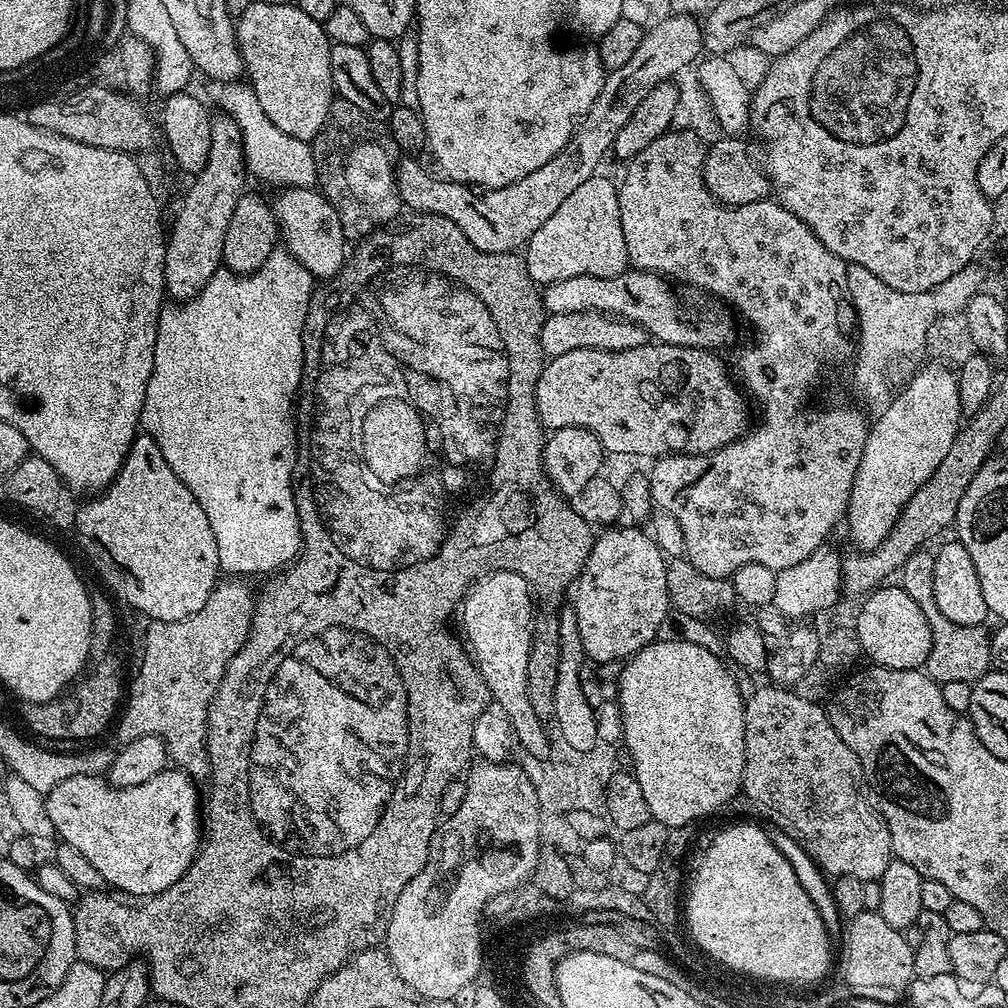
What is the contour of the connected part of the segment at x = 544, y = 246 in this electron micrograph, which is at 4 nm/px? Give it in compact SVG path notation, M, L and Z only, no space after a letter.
M597 174L582 182L554 215L542 222L528 239L522 252L524 265L537 286L562 282L562 278L597 276L610 278L629 271L626 238L622 238L622 222L618 210L618 188Z

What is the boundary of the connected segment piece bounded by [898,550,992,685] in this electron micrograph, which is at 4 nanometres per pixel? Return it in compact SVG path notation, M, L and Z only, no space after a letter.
M928 550L912 552L898 573L899 587L903 588L906 594L910 594L910 598L919 602L932 631L932 645L928 655L926 674L939 685L946 682L966 682L973 685L992 668L989 629L984 626L958 626L958 622L950 622L950 618L946 618L946 614L938 610L932 597L936 557L931 551L926 551Z

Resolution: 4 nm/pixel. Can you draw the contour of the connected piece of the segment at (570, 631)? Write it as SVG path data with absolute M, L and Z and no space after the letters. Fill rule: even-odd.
M568 606L557 615L558 638L561 644L560 661L557 668L557 685L554 689L554 728L558 736L575 751L595 753L596 743L600 740L600 724L596 721L596 712L584 693L584 684L580 681L580 663L585 663L582 634L578 634L578 618L575 607Z

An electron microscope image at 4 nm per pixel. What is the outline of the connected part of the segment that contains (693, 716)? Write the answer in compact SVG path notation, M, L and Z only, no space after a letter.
M655 639L623 665L621 678L618 681L618 688L620 688L620 716L624 719L624 744L628 747L629 758L632 759L631 771L635 775L638 786L642 786L642 795L646 798L649 817L659 824L666 825L669 829L699 822L698 820L702 819L703 816L718 811L735 792L739 793L741 791L744 782L745 697L740 696L740 688L736 685L735 678L728 673L729 665L723 659L720 661L710 649L711 647L696 645L690 641Z

